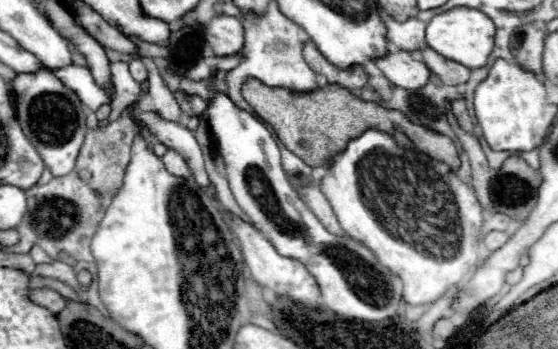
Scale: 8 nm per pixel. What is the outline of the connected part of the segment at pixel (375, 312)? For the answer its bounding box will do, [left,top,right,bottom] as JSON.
[206,90,402,322]

